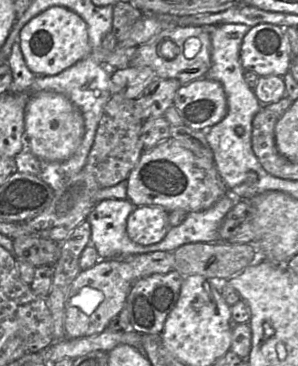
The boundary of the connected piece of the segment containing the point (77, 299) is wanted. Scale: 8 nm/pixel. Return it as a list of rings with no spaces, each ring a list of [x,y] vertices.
[[[99,260],[89,270],[81,270],[71,285],[65,307],[65,332],[68,339],[98,335],[105,331],[110,321],[126,306],[132,289],[132,270],[121,260]]]

